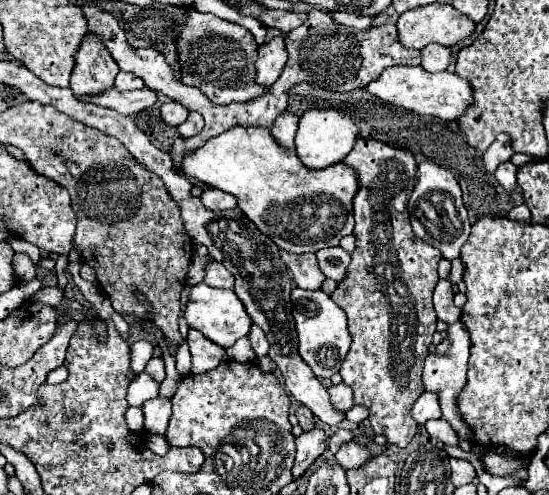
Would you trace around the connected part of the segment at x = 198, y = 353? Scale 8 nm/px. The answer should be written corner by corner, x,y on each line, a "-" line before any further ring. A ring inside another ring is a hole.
189,329
187,343
189,343
191,359
193,359
191,373
195,373
195,375
207,373
207,371
215,369
221,361
227,359
227,353
223,347
217,347
213,341
205,339
205,335
201,335
195,329

